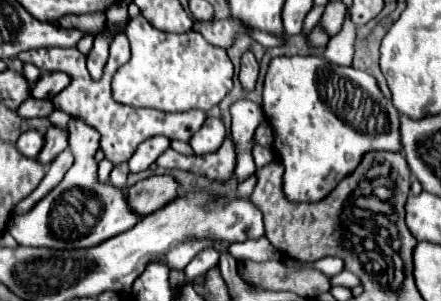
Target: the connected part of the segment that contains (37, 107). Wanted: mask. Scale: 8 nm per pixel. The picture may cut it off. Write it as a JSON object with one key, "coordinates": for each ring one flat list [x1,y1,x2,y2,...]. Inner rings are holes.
{"coordinates":[[27,98,17,108,17,114,21,114,21,118,43,118,51,112,53,112,51,100,35,100,35,98]]}

